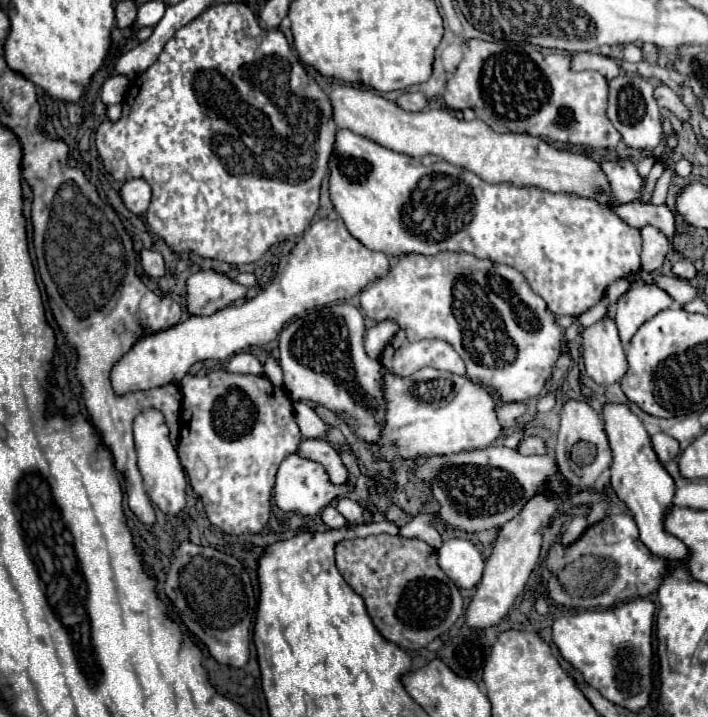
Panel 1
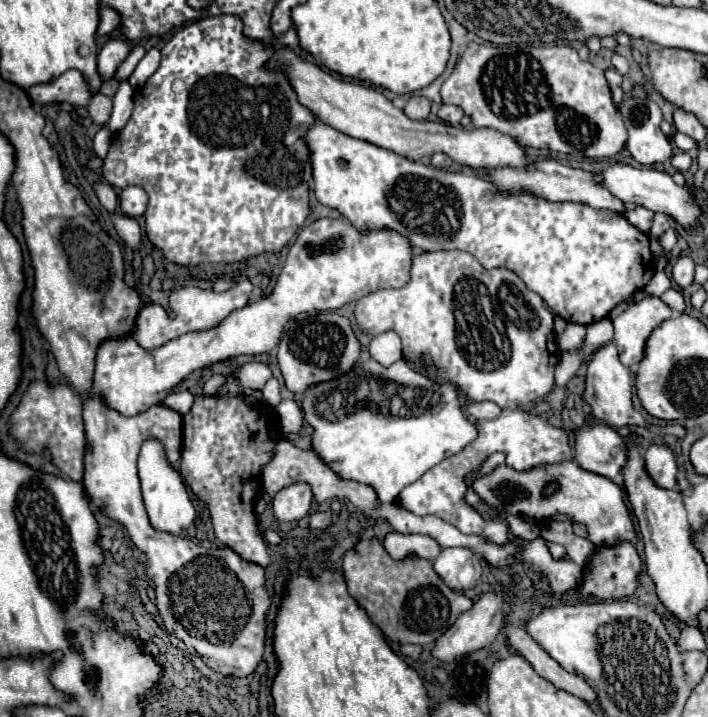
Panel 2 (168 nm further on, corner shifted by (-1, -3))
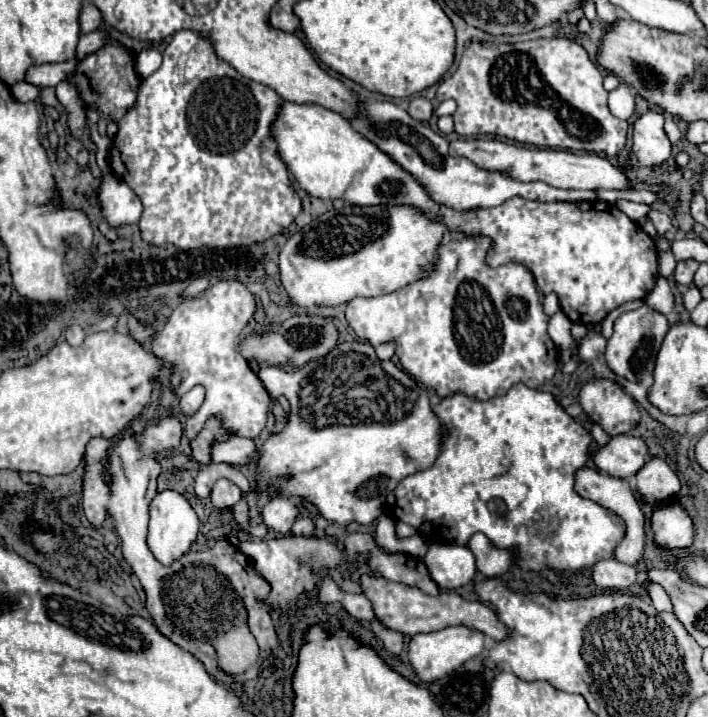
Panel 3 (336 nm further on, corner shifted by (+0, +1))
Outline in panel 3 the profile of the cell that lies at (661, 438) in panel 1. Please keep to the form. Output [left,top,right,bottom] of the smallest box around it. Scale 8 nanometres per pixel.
[636,458,680,506]

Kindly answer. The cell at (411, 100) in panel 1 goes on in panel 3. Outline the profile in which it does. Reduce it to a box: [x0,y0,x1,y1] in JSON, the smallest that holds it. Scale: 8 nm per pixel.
[408,96,434,122]

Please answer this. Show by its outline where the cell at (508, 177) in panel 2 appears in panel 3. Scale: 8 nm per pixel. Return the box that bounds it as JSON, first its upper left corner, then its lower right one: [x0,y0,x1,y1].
[350,100,596,210]

